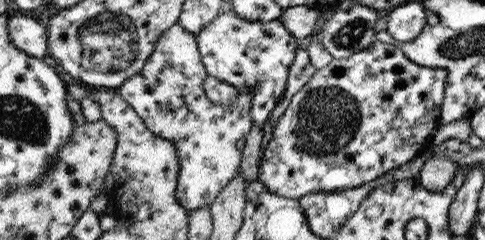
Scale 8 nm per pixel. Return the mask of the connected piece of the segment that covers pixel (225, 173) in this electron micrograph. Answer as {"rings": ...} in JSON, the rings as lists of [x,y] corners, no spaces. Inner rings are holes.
{"rings":[[[176,22],[161,34],[150,56],[146,59],[145,65],[115,89],[152,134],[172,141],[176,146],[179,169],[176,177],[175,197],[186,212],[200,207],[208,207],[216,193],[237,173],[241,152],[236,150],[235,142],[239,138],[245,137],[253,125],[249,115],[253,88],[249,88],[249,86],[236,88],[239,95],[234,104],[214,104],[206,98],[203,91],[203,80],[206,75],[194,35],[186,32]]]}

